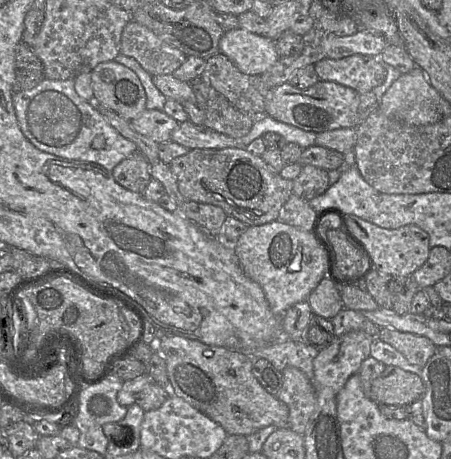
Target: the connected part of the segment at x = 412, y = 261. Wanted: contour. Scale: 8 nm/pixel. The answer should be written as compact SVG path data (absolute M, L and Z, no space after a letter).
M346 215L346 222L353 236L367 251L372 270L381 274L411 276L429 257L429 235L414 224L398 229L384 229L355 215Z

